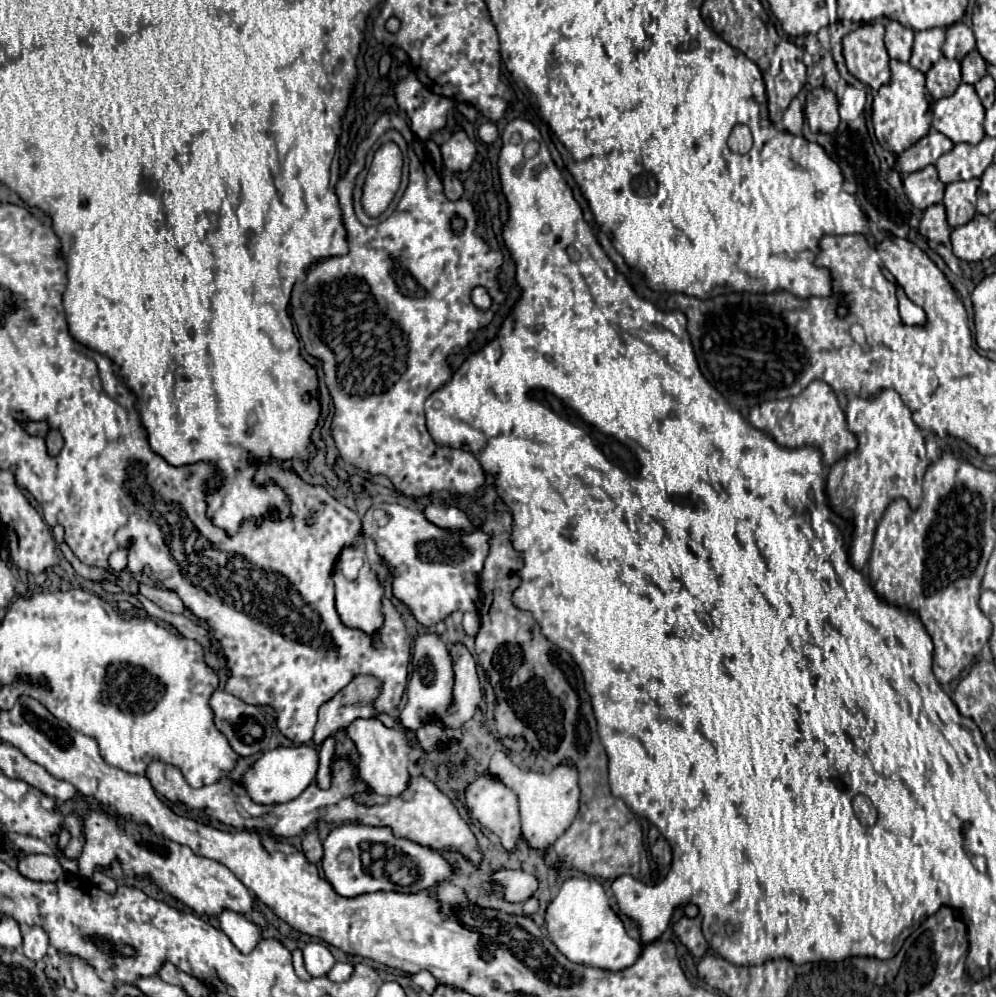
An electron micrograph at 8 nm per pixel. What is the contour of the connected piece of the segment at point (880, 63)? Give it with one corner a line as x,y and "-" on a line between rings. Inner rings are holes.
862,24
844,36
842,48
848,72
854,78
868,84
872,90
878,90
890,80
890,58
884,48
882,24

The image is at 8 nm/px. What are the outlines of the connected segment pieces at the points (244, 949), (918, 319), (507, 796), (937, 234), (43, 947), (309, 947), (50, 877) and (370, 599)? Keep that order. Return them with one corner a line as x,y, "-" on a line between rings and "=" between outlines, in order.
224,910
220,914
220,930
232,940
232,944
242,954
250,954
256,948
256,944
262,940
258,926
250,918
230,910
=
898,290
898,302
900,302
900,318
904,324
924,324
926,322
924,310
912,304
902,290
=
480,774
474,782
466,784
466,806
470,816
476,818
484,828
492,830
500,840
506,852
516,850
516,842
520,838
520,824
518,824
518,798
516,794
498,782
494,776
=
934,204
924,210
918,232
930,240
930,244
950,244
950,226
946,222
944,204
=
28,926
24,928
24,954
30,960
42,960
48,950
48,934
40,926
=
308,942
306,944
306,950
304,950
304,956
306,956
306,970
312,974
312,976
324,976
328,974
328,970
332,968
332,954
330,950
324,946
324,944
318,944
318,942
=
28,854
18,862
18,872
34,882
58,882
64,876
64,870
56,856
=
366,566
358,580
348,582
342,576
334,576
336,584
336,612
348,628
364,630
368,636
378,636
384,626
382,602
384,586
378,580
378,574

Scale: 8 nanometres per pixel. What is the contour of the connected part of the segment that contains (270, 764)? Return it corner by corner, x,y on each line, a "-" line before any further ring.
278,746
274,750
264,752
242,776
242,782
248,790
248,796
256,804
280,804
280,802
290,802
292,798
298,798
316,778
318,770
318,752
310,746
294,746
294,748
284,748

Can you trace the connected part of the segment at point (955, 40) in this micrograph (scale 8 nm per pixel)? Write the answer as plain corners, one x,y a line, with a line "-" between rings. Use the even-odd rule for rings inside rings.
956,22
956,24
946,28
946,42
942,46
942,52
944,52
946,58
952,58
952,60
960,62
974,46
976,46
974,44
974,34
966,24

